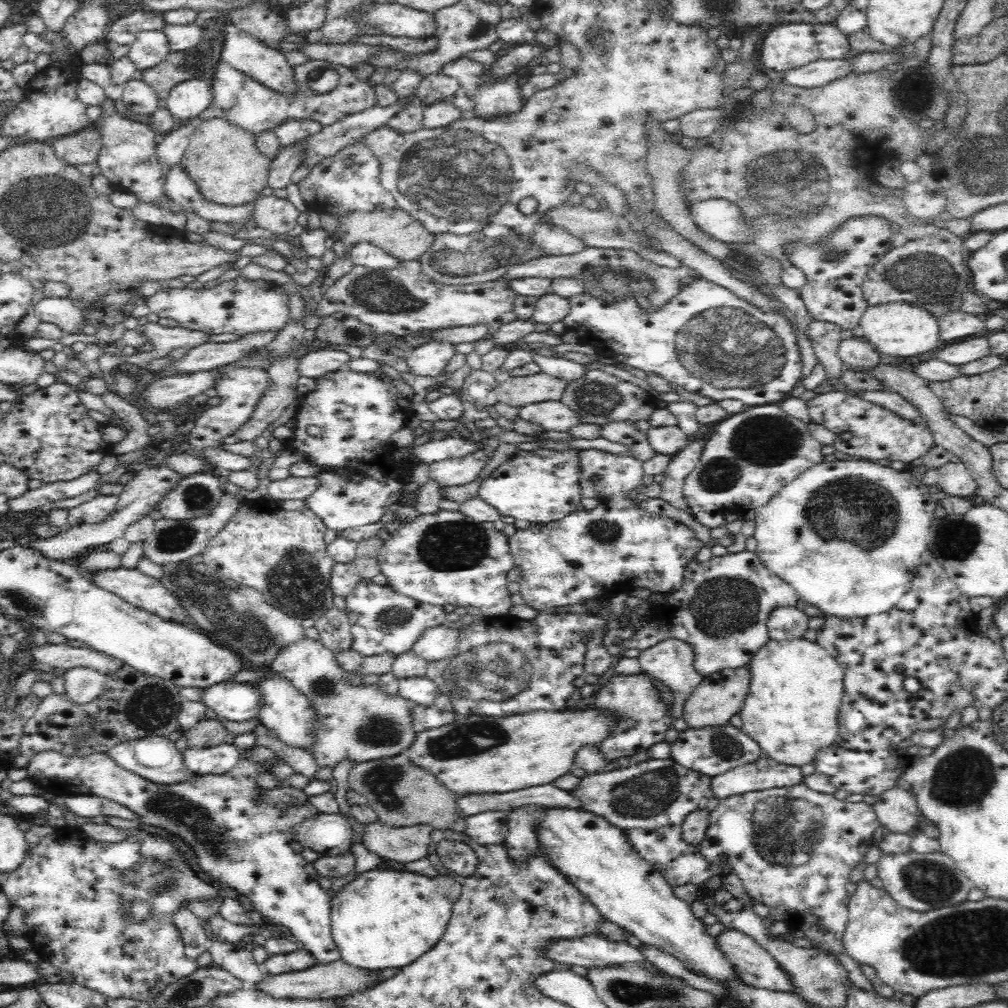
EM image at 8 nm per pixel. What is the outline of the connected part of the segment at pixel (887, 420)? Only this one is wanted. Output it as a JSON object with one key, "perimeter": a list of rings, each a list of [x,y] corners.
{"perimeter":[[[840,391],[820,393],[807,402],[813,424],[825,426],[834,434],[852,432],[852,439],[835,444],[835,454],[842,457],[885,463],[900,460],[907,464],[917,464],[923,454],[930,450],[935,442],[932,433],[924,424],[916,424],[901,418],[894,412],[877,404],[862,400],[856,395]]]}

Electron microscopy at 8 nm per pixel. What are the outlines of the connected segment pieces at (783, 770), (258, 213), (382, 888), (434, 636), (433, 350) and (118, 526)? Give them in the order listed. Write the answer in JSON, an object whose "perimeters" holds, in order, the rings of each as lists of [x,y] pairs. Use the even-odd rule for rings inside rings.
{"perimeters":[[[[763,755],[754,762],[712,777],[711,789],[714,796],[721,801],[732,794],[796,786],[803,782],[804,777],[800,766],[788,766]]],[[[275,195],[258,198],[254,202],[256,226],[270,230],[276,235],[286,236],[291,230],[299,229],[300,212],[287,199]]],[[[375,868],[358,874],[331,898],[331,935],[341,959],[350,966],[366,970],[402,968],[420,958],[442,938],[452,907],[453,902],[434,878],[413,871]]],[[[448,624],[427,629],[413,645],[413,652],[424,661],[444,664],[457,651],[459,632]]],[[[432,340],[407,352],[405,360],[416,376],[438,376],[457,353],[456,344]]],[[[165,467],[144,468],[143,470],[135,470],[125,479],[124,492],[118,497],[114,512],[109,514],[102,522],[98,524],[81,524],[73,527],[65,527],[65,531],[47,539],[32,538],[25,542],[25,546],[33,548],[46,558],[52,560],[62,560],[71,562],[80,554],[87,554],[95,549],[104,548],[112,540],[122,538],[126,532],[126,528],[133,522],[142,520],[146,515],[150,514],[152,508],[156,508],[157,503],[170,492],[174,490],[174,486],[182,480],[184,476],[178,474]]]]}

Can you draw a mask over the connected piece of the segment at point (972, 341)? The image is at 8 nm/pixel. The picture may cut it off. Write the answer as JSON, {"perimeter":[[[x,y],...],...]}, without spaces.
{"perimeter":[[[970,337],[956,343],[946,345],[934,352],[934,358],[942,360],[952,366],[962,366],[966,362],[984,358],[990,355],[987,337]]]}

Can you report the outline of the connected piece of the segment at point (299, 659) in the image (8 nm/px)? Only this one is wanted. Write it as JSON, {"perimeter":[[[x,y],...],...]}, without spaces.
{"perimeter":[[[306,635],[295,644],[284,646],[274,661],[268,665],[276,675],[281,675],[294,686],[295,690],[308,697],[315,710],[317,727],[315,736],[318,744],[309,750],[316,759],[318,766],[336,766],[340,761],[349,758],[352,762],[369,762],[385,757],[394,757],[405,752],[415,740],[417,735],[410,723],[410,707],[408,700],[400,695],[387,696],[380,692],[378,686],[350,686],[349,676],[335,660],[335,655],[325,648],[319,640],[311,640]]]}

